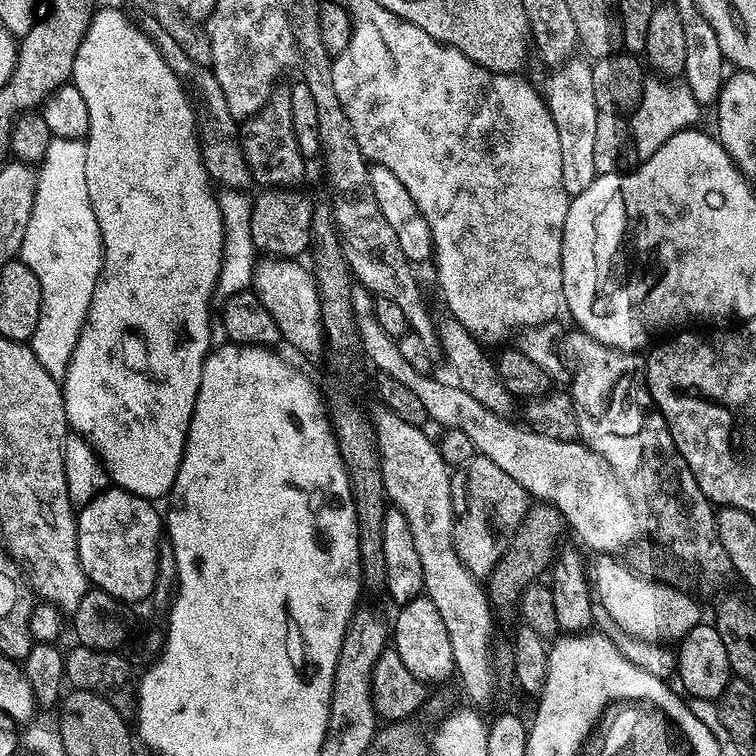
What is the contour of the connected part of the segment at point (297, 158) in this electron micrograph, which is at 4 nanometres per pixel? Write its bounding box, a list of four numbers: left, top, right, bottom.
[240,87,306,188]

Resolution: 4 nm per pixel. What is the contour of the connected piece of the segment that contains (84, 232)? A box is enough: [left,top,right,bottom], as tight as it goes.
[18,138,104,381]

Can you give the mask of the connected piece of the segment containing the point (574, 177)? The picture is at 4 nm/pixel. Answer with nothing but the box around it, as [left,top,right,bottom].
[546,58,600,197]

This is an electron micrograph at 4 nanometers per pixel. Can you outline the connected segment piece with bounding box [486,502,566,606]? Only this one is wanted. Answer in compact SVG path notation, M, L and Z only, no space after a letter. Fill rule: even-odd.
M536 502L529 507L522 518L514 538L510 538L508 549L502 554L498 566L486 578L486 591L493 605L512 604L519 601L521 592L530 584L537 583L540 576L551 569L557 555L556 543L560 535L566 532L566 521L563 513L551 503Z

